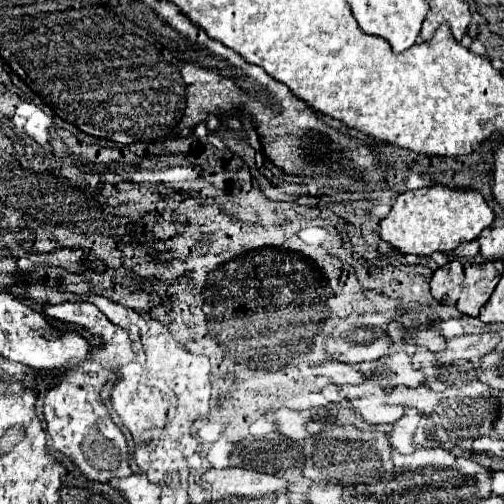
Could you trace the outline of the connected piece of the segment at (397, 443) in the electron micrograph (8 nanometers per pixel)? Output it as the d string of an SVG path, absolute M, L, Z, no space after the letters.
M408 408L404 412L404 416L394 424L394 428L390 430L388 438L390 438L390 446L400 452L400 454L410 454L412 448L412 432L418 426L420 414L414 408Z

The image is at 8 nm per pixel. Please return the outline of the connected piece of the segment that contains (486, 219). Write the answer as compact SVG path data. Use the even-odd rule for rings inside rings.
M430 186L430 188L420 188L412 192L404 192L396 198L390 214L380 222L380 238L392 244L396 250L402 254L418 254L418 256L430 256L434 252L450 252L462 242L470 242L480 236L480 232L494 222L494 212L492 208L484 202L482 194L474 190L452 190L448 186Z

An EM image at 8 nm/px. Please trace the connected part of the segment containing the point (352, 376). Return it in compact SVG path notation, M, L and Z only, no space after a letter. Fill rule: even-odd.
M326 362L324 364L326 376L334 382L334 384L364 384L364 376L354 370L348 364L340 364L340 362Z

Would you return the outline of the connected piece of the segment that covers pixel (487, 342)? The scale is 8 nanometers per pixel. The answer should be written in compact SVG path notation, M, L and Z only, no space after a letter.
M474 334L474 336L458 336L458 338L450 338L446 340L446 348L442 352L436 354L436 360L440 364L452 364L456 360L476 360L480 356L484 356L486 352L492 352L496 346L498 338L488 334Z

